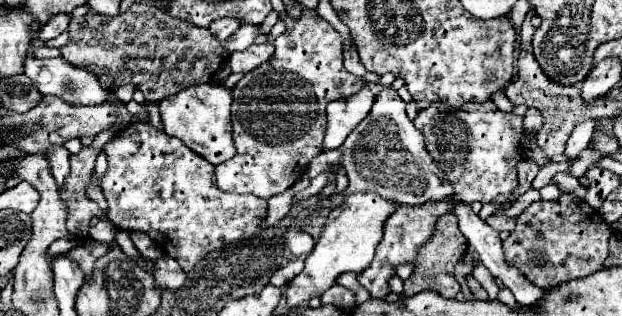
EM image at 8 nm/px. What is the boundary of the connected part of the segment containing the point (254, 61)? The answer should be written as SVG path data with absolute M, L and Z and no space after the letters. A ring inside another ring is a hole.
M252 44L242 52L232 52L228 64L234 74L238 72L248 74L254 68L258 68L262 62L266 62L272 56L272 52L274 52L274 44Z

